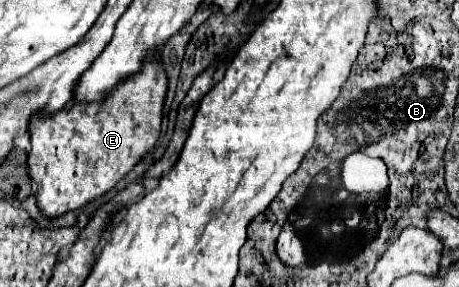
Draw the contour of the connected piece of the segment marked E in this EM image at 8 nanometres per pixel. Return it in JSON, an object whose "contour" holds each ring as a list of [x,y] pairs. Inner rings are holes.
{"contour":[[[151,54],[143,68],[129,76],[125,82],[121,82],[105,100],[105,104],[67,104],[63,110],[43,116],[37,114],[33,116],[29,124],[29,134],[31,134],[31,152],[27,160],[29,168],[29,178],[35,184],[37,192],[37,208],[43,216],[49,220],[55,220],[67,212],[75,212],[95,198],[101,198],[107,194],[119,180],[127,176],[129,170],[133,170],[139,160],[155,146],[159,132],[161,132],[161,114],[163,114],[163,100],[167,92],[167,76],[165,70],[159,64],[153,64]]]}

